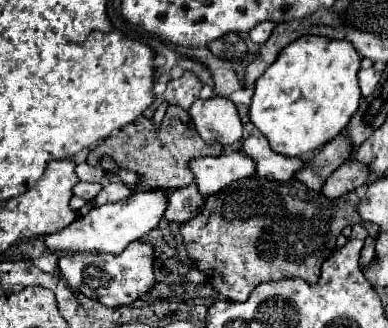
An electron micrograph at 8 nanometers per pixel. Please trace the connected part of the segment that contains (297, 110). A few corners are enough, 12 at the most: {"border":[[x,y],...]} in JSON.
{"border":[[306,36],[256,80],[274,152],[334,140],[360,104],[360,54]]}

